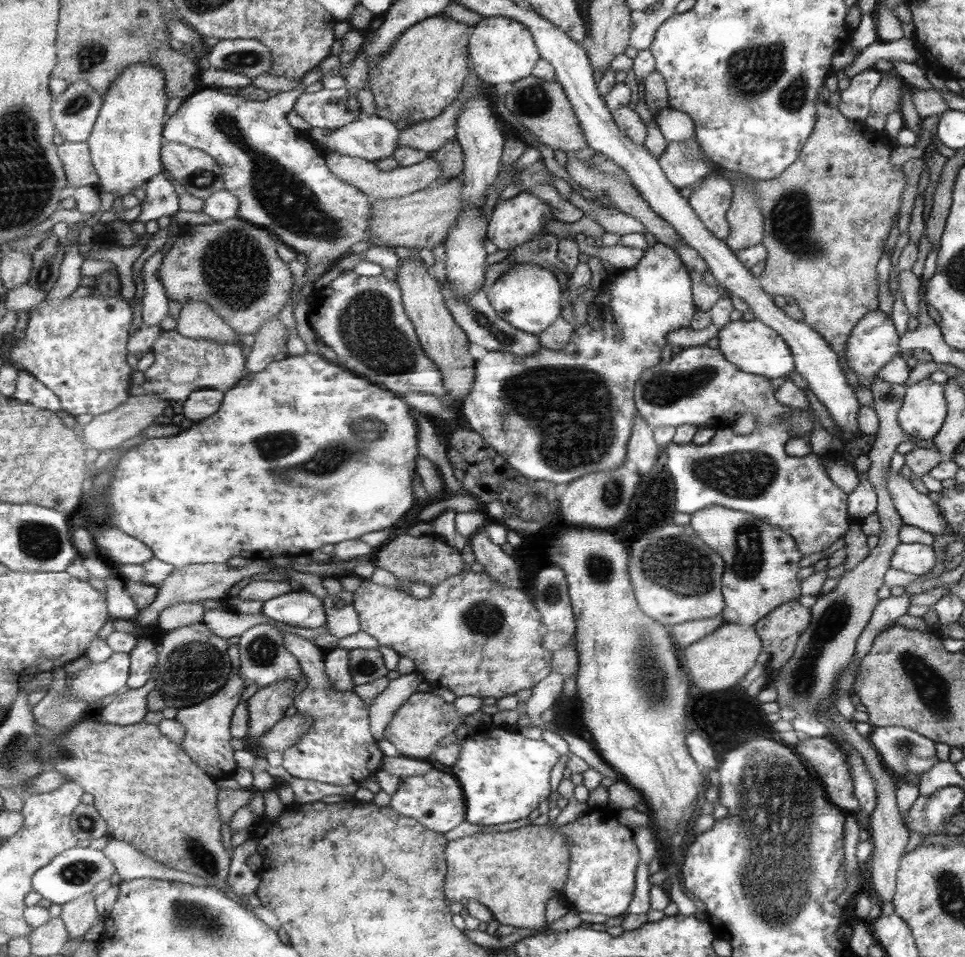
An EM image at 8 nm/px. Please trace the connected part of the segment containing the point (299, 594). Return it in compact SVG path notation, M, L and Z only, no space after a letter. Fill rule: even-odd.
M297 590L265 601L262 613L277 622L317 630L327 626L328 603L306 590Z

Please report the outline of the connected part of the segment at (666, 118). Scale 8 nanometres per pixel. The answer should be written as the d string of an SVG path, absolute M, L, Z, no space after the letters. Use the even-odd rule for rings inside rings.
M671 107L661 108L652 115L652 118L668 143L694 138L693 121L683 112L673 110Z

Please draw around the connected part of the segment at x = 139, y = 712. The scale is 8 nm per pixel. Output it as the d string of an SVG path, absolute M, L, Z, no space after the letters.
M156 681L148 682L138 689L127 689L101 710L104 722L116 725L132 725L143 722L148 709L148 694L156 688Z

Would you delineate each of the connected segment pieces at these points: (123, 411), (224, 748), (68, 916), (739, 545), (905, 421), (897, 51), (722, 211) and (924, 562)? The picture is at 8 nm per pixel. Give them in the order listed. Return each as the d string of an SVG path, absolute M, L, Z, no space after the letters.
M137 396L131 397L127 402L120 404L113 411L97 415L82 428L82 440L86 446L95 448L99 452L103 450L118 449L119 444L131 440L133 436L145 430L147 426L155 424L159 415L165 412L167 406L174 402L163 400L160 396Z
M233 671L227 684L215 695L192 707L178 710L175 718L184 724L187 734L181 744L181 748L213 778L234 777L238 768L235 762L235 750L231 746L232 720L236 708L243 700L245 692L244 678L239 671Z
M91 892L61 907L61 917L67 925L70 938L82 938L100 918L105 923L107 921L107 917L101 916L98 911L97 899L93 898Z
M721 506L696 511L691 515L689 526L706 545L709 544L715 552L719 552L719 556L723 556L725 571L722 574L721 593L725 606L721 615L724 622L744 628L753 626L780 604L797 601L802 595L797 580L802 554L789 533L773 528L751 514Z
M925 377L906 386L896 419L903 432L928 444L938 433L945 415L943 385Z
M913 38L893 40L892 42L874 41L865 46L858 56L845 69L845 78L859 74L859 71L873 69L876 61L905 62L914 64L918 49Z
M717 173L707 174L699 188L689 195L689 206L705 228L717 239L725 242L730 235L726 212L733 198L733 184Z
M900 543L892 552L889 568L917 577L925 572L932 572L935 556L931 545Z

